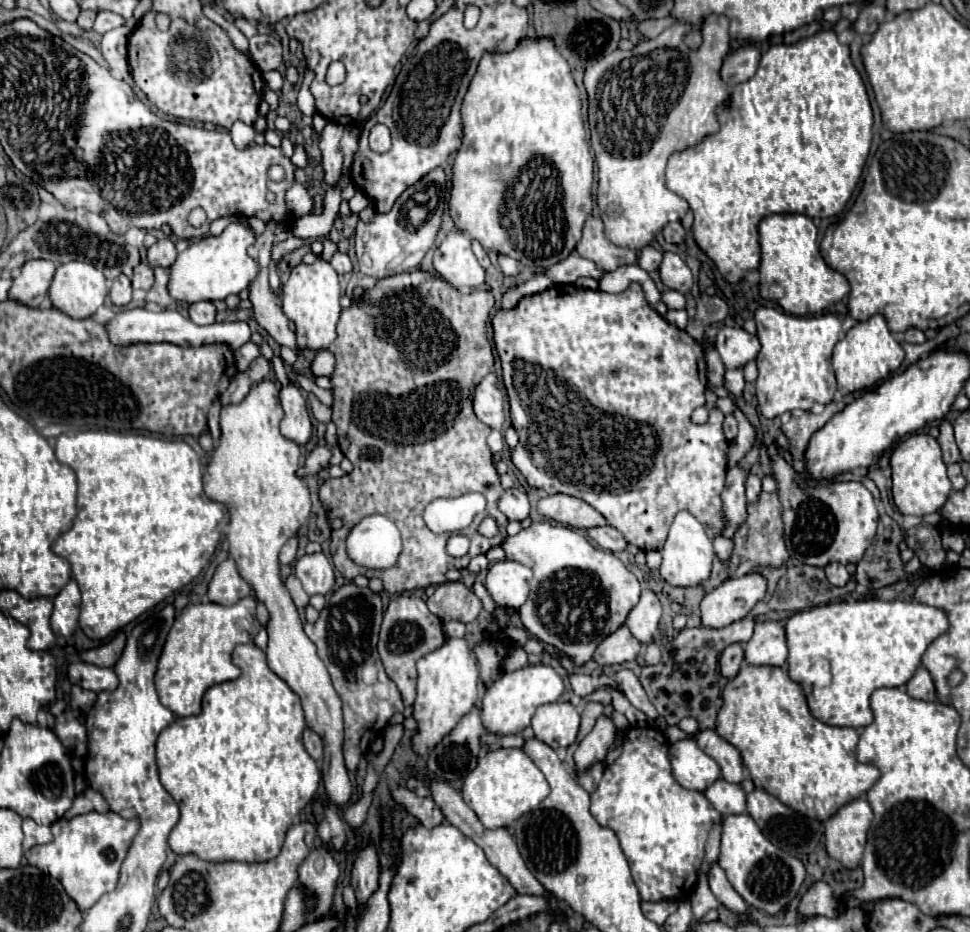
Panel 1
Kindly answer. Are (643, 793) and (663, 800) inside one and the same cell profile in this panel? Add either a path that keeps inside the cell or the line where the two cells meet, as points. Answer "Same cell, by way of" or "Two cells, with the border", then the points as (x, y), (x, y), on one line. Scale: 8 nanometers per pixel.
Same cell, by way of (653, 793), (659, 803)

